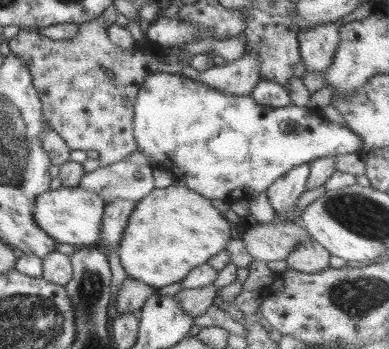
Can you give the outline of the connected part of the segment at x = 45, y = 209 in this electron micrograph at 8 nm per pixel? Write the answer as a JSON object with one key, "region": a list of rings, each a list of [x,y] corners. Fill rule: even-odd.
{"region":[[[82,187],[50,190],[38,195],[35,200],[34,222],[58,244],[70,244],[77,248],[89,248],[99,245],[100,227],[104,214],[105,200],[96,192]]]}

